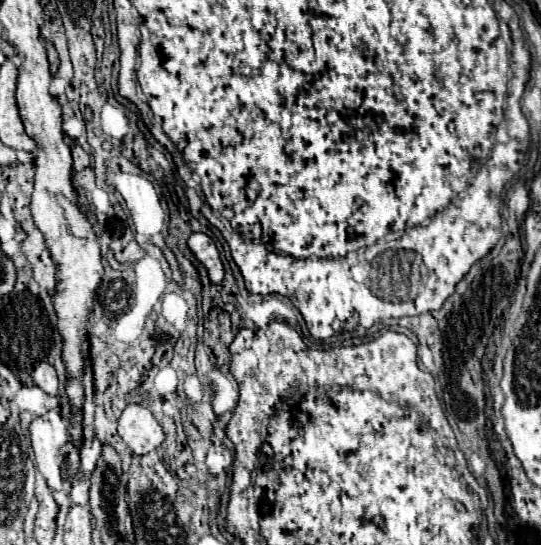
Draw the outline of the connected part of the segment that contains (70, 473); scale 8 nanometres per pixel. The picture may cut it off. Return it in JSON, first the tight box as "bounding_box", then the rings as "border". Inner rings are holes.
{"bounding_box":[31,411,81,491],"border":[[[49,411],[47,415],[43,417],[37,417],[33,423],[31,423],[31,445],[33,445],[33,451],[35,451],[35,461],[37,461],[37,467],[41,471],[41,475],[45,477],[47,485],[51,489],[57,489],[57,491],[69,491],[73,481],[77,479],[79,471],[81,471],[81,457],[79,457],[79,447],[77,443],[73,441],[73,437],[69,435],[69,423],[63,421],[63,417],[57,413],[57,411]],[[67,443],[73,443],[75,445],[75,451],[73,451],[73,461],[65,461],[63,457],[63,445]],[[65,465],[65,469],[61,469]]]}

